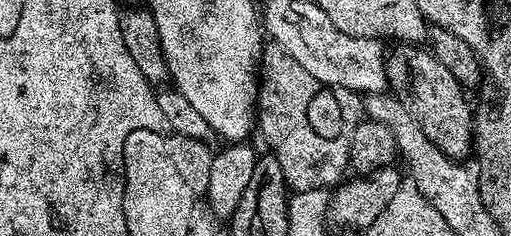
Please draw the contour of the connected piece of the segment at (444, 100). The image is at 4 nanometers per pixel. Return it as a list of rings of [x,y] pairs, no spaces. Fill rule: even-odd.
[[[396,44],[386,54],[388,86],[400,103],[418,120],[422,132],[434,140],[434,144],[448,158],[464,160],[474,150],[474,110],[468,107],[465,87],[454,80],[454,75],[443,66],[431,49],[417,48],[412,44]]]

